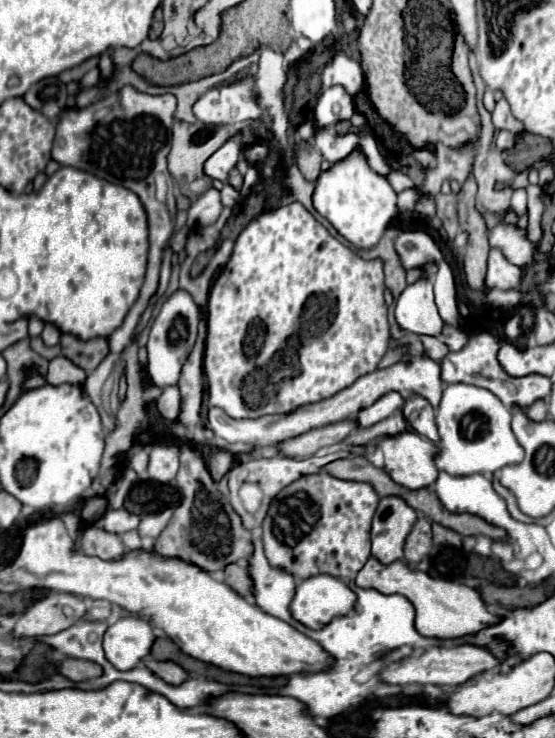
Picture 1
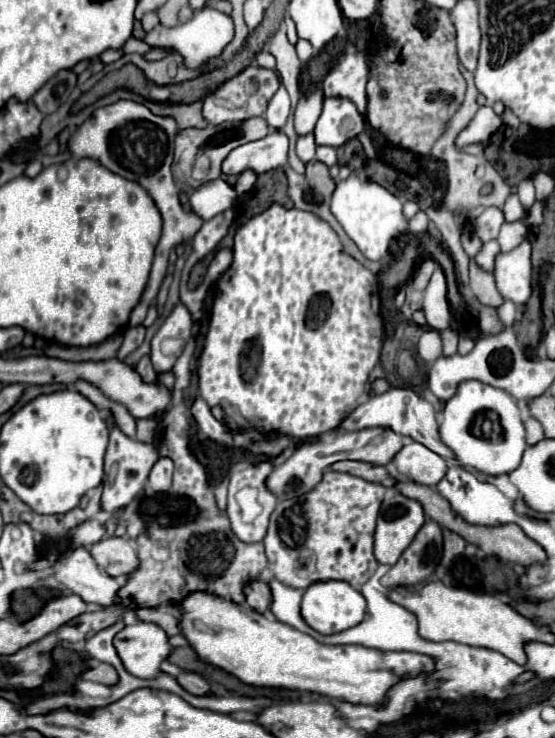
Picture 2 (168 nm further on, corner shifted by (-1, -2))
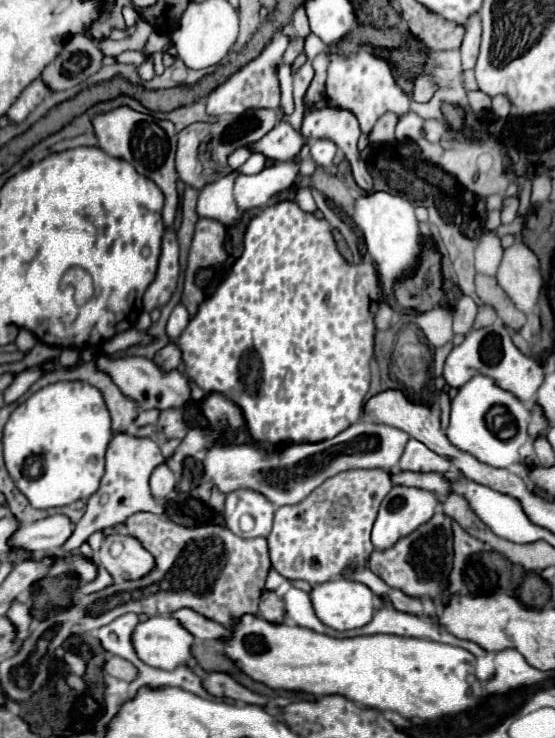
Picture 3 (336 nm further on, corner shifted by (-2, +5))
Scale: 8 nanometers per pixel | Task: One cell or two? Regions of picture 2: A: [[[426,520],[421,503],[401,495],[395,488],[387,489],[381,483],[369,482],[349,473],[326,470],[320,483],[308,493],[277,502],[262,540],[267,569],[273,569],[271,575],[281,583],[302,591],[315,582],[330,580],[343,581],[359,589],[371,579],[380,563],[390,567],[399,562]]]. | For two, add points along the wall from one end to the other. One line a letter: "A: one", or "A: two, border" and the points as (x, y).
A: two, border (387, 489), (380, 502), (373, 533), (373, 554), (379, 563)

